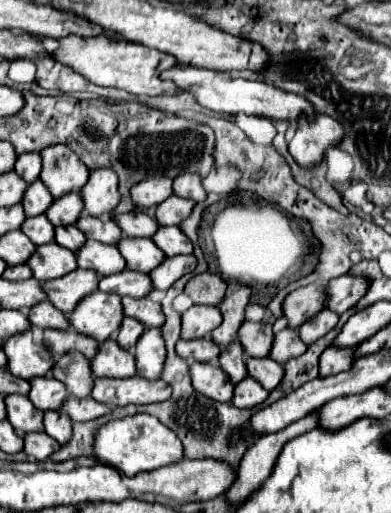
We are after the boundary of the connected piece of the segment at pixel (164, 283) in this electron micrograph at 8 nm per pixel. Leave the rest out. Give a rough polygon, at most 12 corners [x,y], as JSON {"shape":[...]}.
{"shape":[[172,256],[150,272],[154,290],[168,290],[196,268],[194,256]]}

